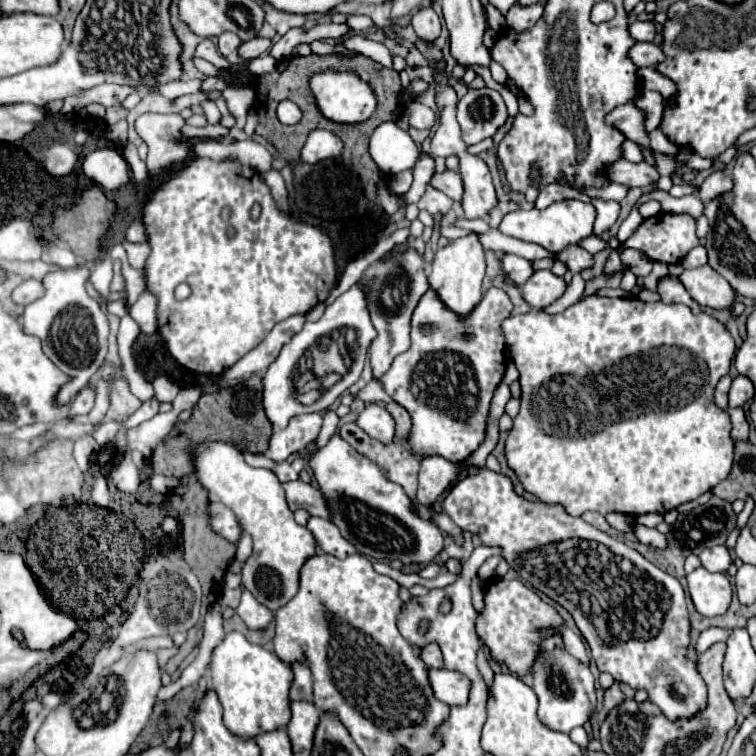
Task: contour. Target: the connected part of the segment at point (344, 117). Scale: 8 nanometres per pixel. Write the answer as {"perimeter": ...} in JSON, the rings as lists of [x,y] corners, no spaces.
{"perimeter":[[[322,70],[310,78],[310,90],[316,96],[316,104],[320,112],[328,120],[340,122],[340,124],[356,124],[356,122],[368,120],[374,114],[376,104],[378,104],[376,94],[372,92],[372,86],[352,70],[346,70],[346,72]]]}

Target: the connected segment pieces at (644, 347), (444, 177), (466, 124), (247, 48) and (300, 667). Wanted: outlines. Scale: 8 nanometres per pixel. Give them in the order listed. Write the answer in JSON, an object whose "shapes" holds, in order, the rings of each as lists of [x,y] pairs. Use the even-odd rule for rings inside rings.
{"shapes":[[[[586,296],[578,304],[566,308],[560,314],[546,312],[528,312],[522,316],[508,316],[502,322],[500,332],[504,334],[506,346],[512,354],[512,360],[520,372],[520,412],[514,418],[514,426],[506,438],[506,460],[508,466],[518,474],[524,488],[532,492],[538,500],[548,504],[562,504],[572,516],[582,516],[588,510],[600,514],[620,512],[620,514],[648,514],[658,512],[666,514],[672,508],[678,508],[684,502],[696,500],[700,494],[712,490],[722,482],[732,468],[734,440],[730,438],[730,418],[728,412],[720,410],[714,404],[714,388],[722,376],[728,374],[736,346],[734,338],[722,322],[712,318],[706,312],[694,314],[686,304],[664,304],[664,302],[642,302],[638,298],[600,298]],[[658,348],[682,348],[682,350],[658,350]]],[[[444,170],[444,172],[434,172],[432,180],[430,180],[432,188],[438,188],[440,192],[444,192],[448,198],[460,202],[462,200],[462,178],[458,172],[452,170]]],[[[476,88],[468,90],[458,102],[458,124],[462,128],[462,138],[468,146],[482,142],[506,122],[506,104],[498,90]]],[[[256,36],[256,38],[242,43],[238,49],[238,54],[244,60],[252,60],[252,58],[258,58],[260,54],[268,52],[268,48],[270,48],[270,40],[262,38],[262,36]]],[[[292,662],[290,664],[294,672],[294,682],[290,688],[290,700],[304,700],[304,702],[314,702],[312,700],[312,672],[304,662]]]]}

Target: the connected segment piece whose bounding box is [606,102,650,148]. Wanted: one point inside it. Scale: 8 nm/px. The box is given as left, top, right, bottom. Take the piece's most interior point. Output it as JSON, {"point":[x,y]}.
{"point":[627,118]}

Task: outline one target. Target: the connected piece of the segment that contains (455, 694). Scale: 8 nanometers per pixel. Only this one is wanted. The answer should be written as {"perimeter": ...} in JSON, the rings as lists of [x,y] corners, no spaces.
{"perimeter":[[[428,668],[428,680],[432,684],[434,696],[440,702],[448,706],[460,706],[468,702],[470,680],[460,672],[452,672],[446,668]]]}

